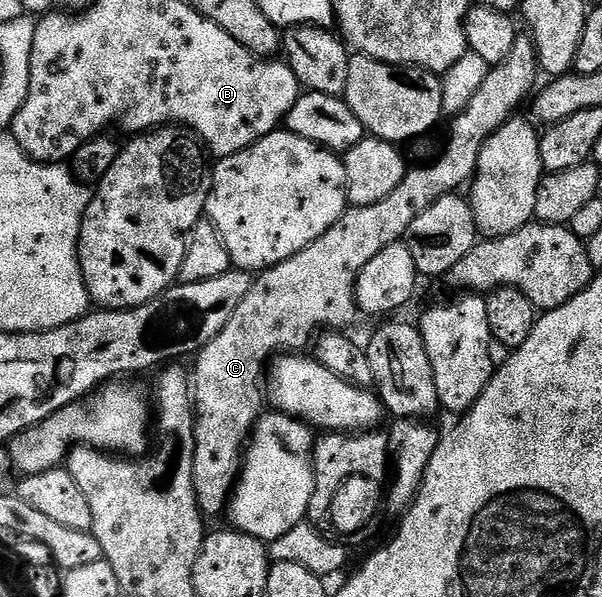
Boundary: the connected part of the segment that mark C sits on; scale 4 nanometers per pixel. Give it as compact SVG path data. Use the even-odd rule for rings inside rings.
M528 34L517 35L516 41L514 42L514 50L510 50L510 54L508 55L507 58L504 59L504 61L502 63L497 64L497 65L492 66L492 67L489 67L488 73L486 74L486 78L482 82L482 86L478 86L478 94L474 94L474 98L472 98L470 100L467 108L465 108L464 111L458 113L458 115L456 115L454 117L451 117L449 124L452 124L452 125L450 125L448 128L448 145L445 146L444 153L442 153L441 156L438 157L436 161L433 162L433 164L428 164L425 166L425 168L409 167L407 169L407 171L405 171L405 173L404 173L404 177L402 178L402 182L398 182L398 186L394 186L394 190L390 190L390 194L386 194L386 198L382 198L382 202L374 202L370 206L358 206L357 208L349 207L347 210L344 211L343 214L340 215L340 217L338 218L338 222L334 222L334 226L330 226L330 230L326 230L326 234L322 234L322 238L314 238L314 242L310 242L310 246L306 246L306 250L298 250L298 254L294 254L294 258L286 258L286 262L282 262L281 264L279 264L278 266L274 266L273 268L264 269L263 272L259 273L259 275L257 275L255 277L255 279L253 279L252 285L250 286L250 294L246 294L246 298L242 298L242 302L238 302L238 310L234 310L234 314L230 314L230 322L226 322L226 326L222 326L222 334L218 334L218 338L214 338L213 340L210 341L210 343L207 346L205 346L205 348L201 348L199 352L195 353L194 359L191 361L191 363L193 362L192 372L191 372L191 368L190 368L190 404L191 404L191 407L194 409L194 416L195 416L195 412L196 412L196 425L194 425L192 428L192 461L190 461L190 467L192 470L192 481L194 482L194 490L196 491L196 503L199 505L201 513L203 513L203 515L205 517L211 518L211 516L218 515L219 512L221 515L221 513L223 513L225 511L225 509L227 509L228 502L229 502L229 499L230 499L230 497L231 497L231 495L235 489L236 482L240 478L240 474L242 471L242 457L245 455L245 452L246 452L246 441L249 439L250 433L251 433L256 421L260 419L262 413L265 411L265 408L266 408L266 392L265 392L265 389L262 387L262 381L265 379L266 365L269 363L269 361L271 361L273 358L279 357L281 354L300 354L300 353L303 353L305 351L305 349L307 349L304 347L306 347L307 344L309 347L309 345L311 345L313 343L314 337L321 330L344 330L344 329L347 329L347 327L346 327L347 324L350 323L351 320L355 318L355 316L358 316L358 309L356 306L356 283L358 282L358 274L362 274L362 270L366 270L366 265L368 265L368 263L370 263L376 257L376 255L382 254L382 250L386 250L386 246L390 246L391 244L401 243L401 241L403 241L405 239L405 237L407 237L408 231L410 230L410 222L414 222L414 218L418 218L418 214L422 214L434 202L438 202L438 198L442 198L443 196L451 196L453 194L459 193L461 191L460 187L462 187L464 183L465 183L464 184L464 187L465 187L465 185L467 185L469 183L469 181L471 181L473 179L473 177L475 177L476 167L478 166L478 158L482 154L482 146L484 145L484 143L486 143L490 139L490 137L492 137L492 135L494 135L496 133L496 131L498 131L500 129L501 125L503 125L505 123L505 121L507 121L513 114L519 113L516 111L518 111L519 108L523 106L524 99L526 99L525 100L525 104L526 104L526 101L529 99L529 97L531 97L533 95L534 89L537 87L536 76L538 77L538 65L536 63L536 47L534 46L534 42L532 41L531 35L528 35Z

